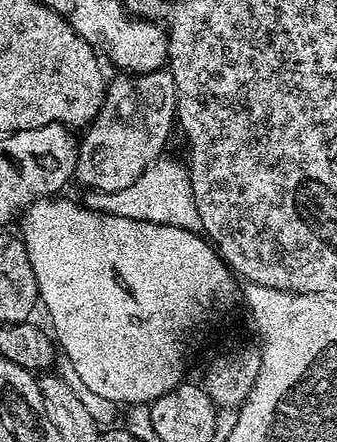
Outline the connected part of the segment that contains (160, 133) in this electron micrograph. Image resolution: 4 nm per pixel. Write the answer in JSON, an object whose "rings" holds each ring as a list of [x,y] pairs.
{"rings":[[[162,67],[154,69],[148,73],[141,73],[135,76],[131,75],[115,75],[119,77],[110,78],[107,94],[101,103],[101,111],[95,117],[95,120],[90,125],[82,130],[81,140],[79,141],[79,158],[77,159],[77,167],[75,168],[74,180],[80,181],[84,185],[84,190],[94,191],[97,193],[112,193],[113,191],[121,191],[125,187],[130,187],[134,181],[139,178],[141,171],[145,171],[145,167],[149,167],[149,163],[153,163],[158,157],[164,156],[167,145],[167,140],[171,137],[171,128],[174,130],[177,125],[175,116],[175,84],[173,83],[173,75],[170,68]]]}

